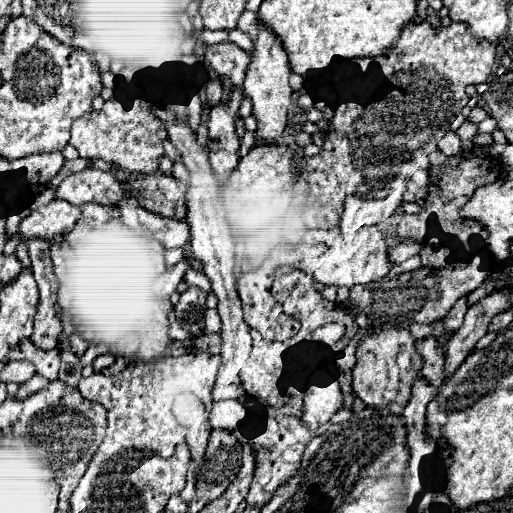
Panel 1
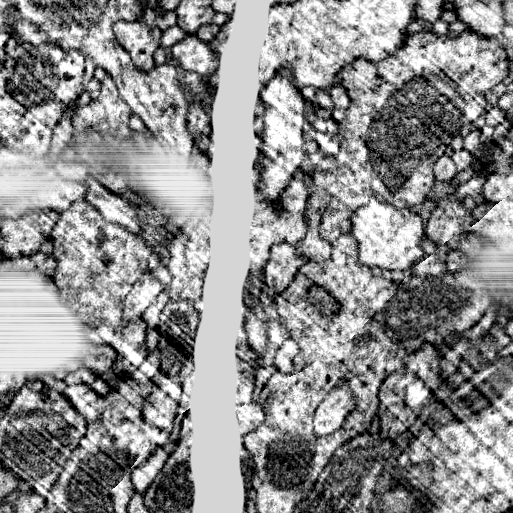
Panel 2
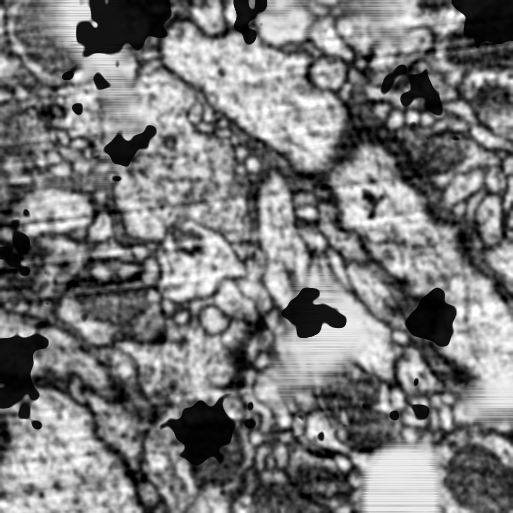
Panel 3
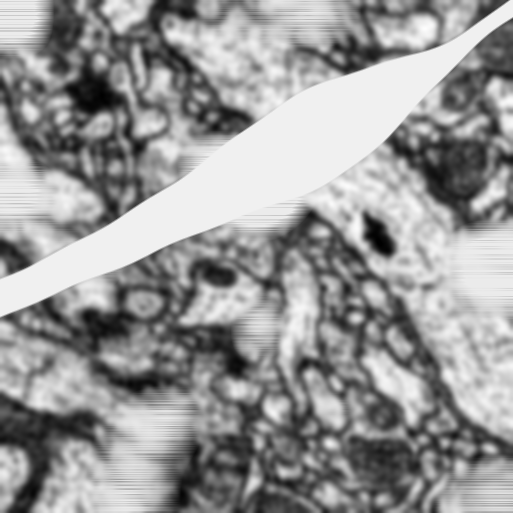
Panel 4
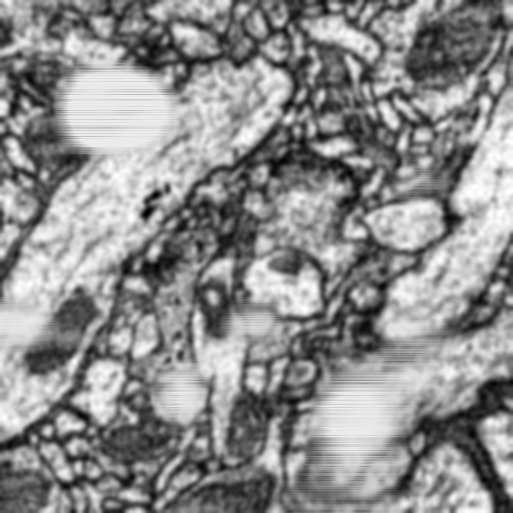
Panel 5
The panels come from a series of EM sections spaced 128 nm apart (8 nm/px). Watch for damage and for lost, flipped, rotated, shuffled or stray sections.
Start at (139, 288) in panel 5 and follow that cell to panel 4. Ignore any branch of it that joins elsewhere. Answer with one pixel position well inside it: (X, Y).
(356, 318)

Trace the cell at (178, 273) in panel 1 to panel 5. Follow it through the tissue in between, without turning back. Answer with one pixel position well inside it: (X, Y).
(66, 424)

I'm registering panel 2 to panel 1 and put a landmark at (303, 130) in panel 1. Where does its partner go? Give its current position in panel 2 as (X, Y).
(321, 131)

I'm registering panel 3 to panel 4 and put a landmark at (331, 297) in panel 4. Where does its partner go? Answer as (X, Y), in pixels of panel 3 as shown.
(320, 279)

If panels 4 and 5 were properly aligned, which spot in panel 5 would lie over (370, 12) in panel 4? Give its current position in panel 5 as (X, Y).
(126, 39)

